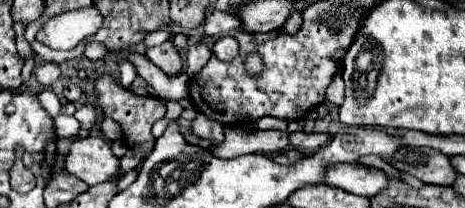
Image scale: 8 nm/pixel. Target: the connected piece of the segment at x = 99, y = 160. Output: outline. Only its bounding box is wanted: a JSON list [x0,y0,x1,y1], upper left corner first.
[64,137,120,185]

